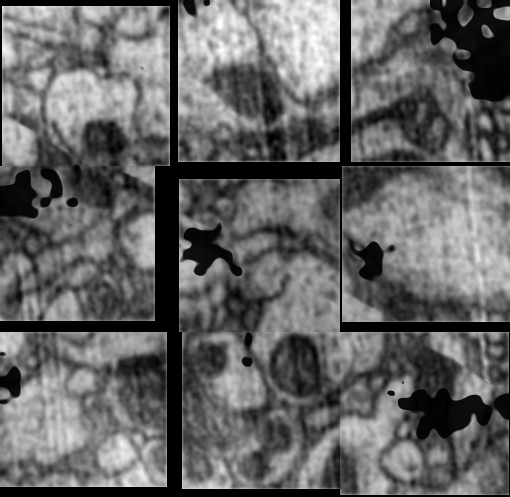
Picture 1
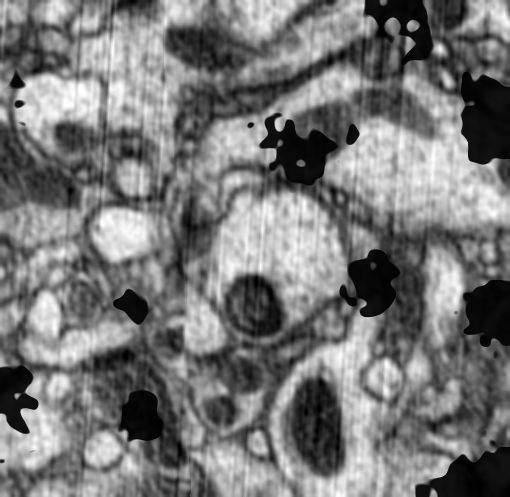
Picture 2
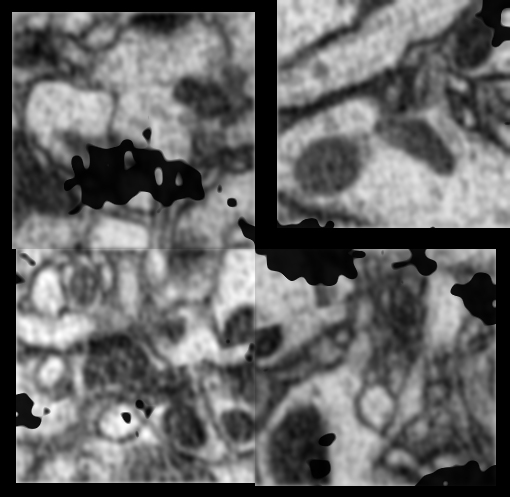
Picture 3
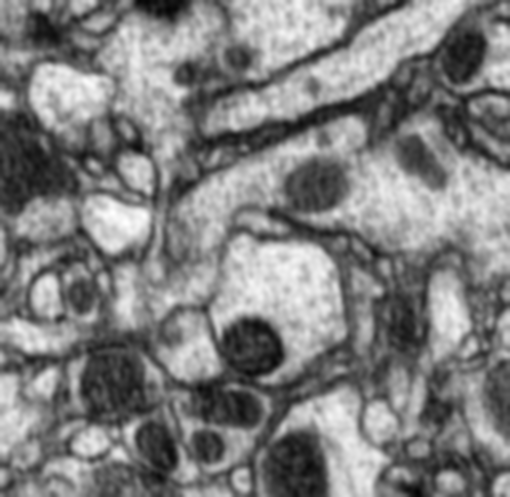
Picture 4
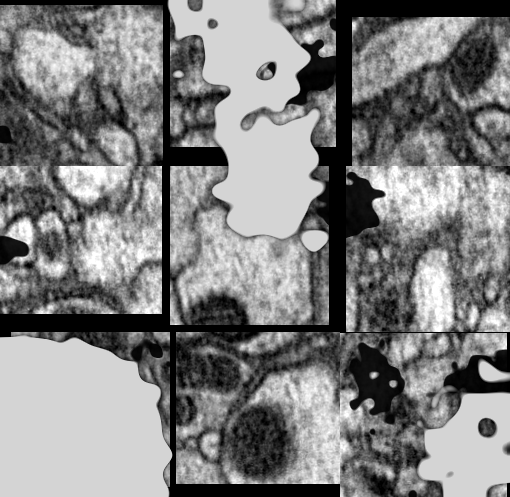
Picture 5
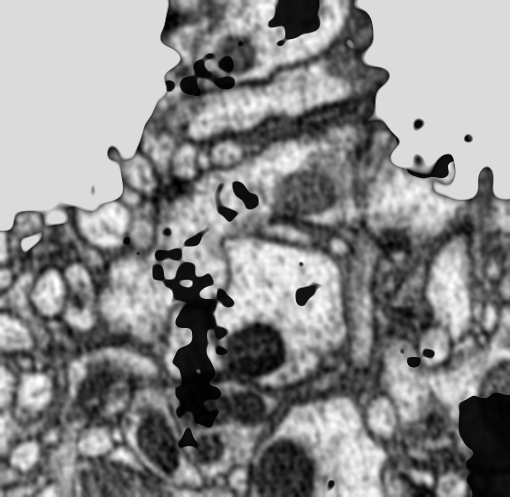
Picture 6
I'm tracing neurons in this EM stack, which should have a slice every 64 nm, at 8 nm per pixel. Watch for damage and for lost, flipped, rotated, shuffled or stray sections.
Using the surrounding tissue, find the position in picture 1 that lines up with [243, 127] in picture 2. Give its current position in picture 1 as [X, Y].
[276, 191]

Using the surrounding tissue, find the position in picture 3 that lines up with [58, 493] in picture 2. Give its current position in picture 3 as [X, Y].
[72, 462]

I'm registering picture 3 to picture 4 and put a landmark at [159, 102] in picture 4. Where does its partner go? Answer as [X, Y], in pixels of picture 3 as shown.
[157, 120]

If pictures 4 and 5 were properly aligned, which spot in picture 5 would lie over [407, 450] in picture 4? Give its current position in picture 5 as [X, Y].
[371, 443]

